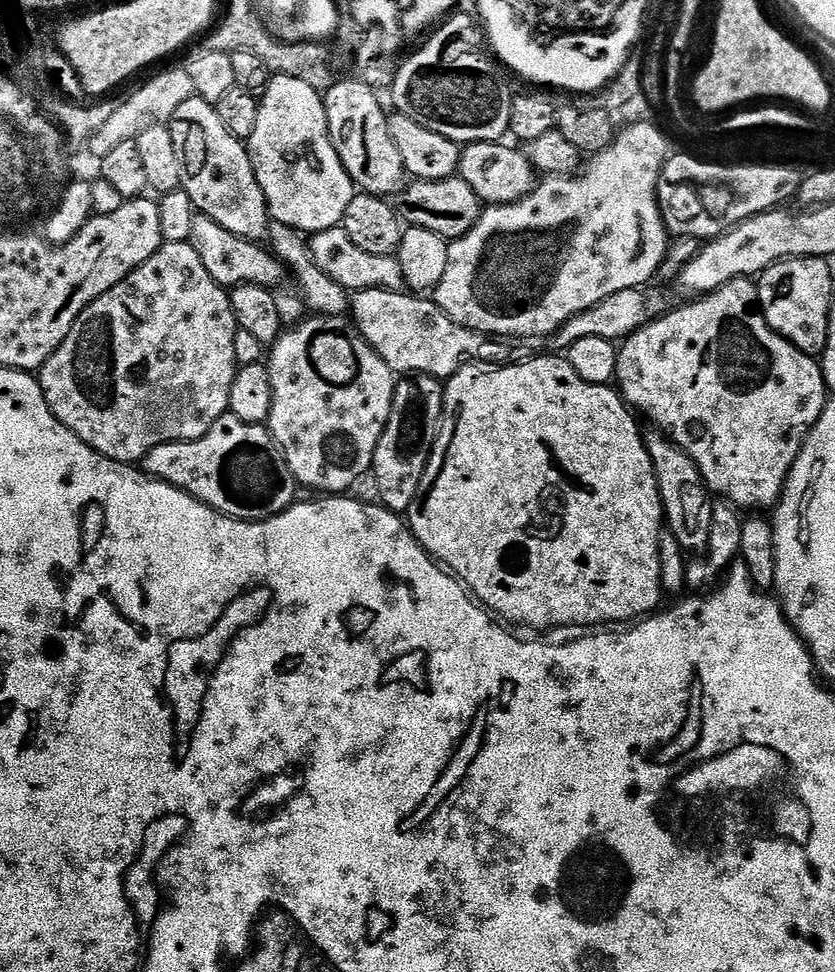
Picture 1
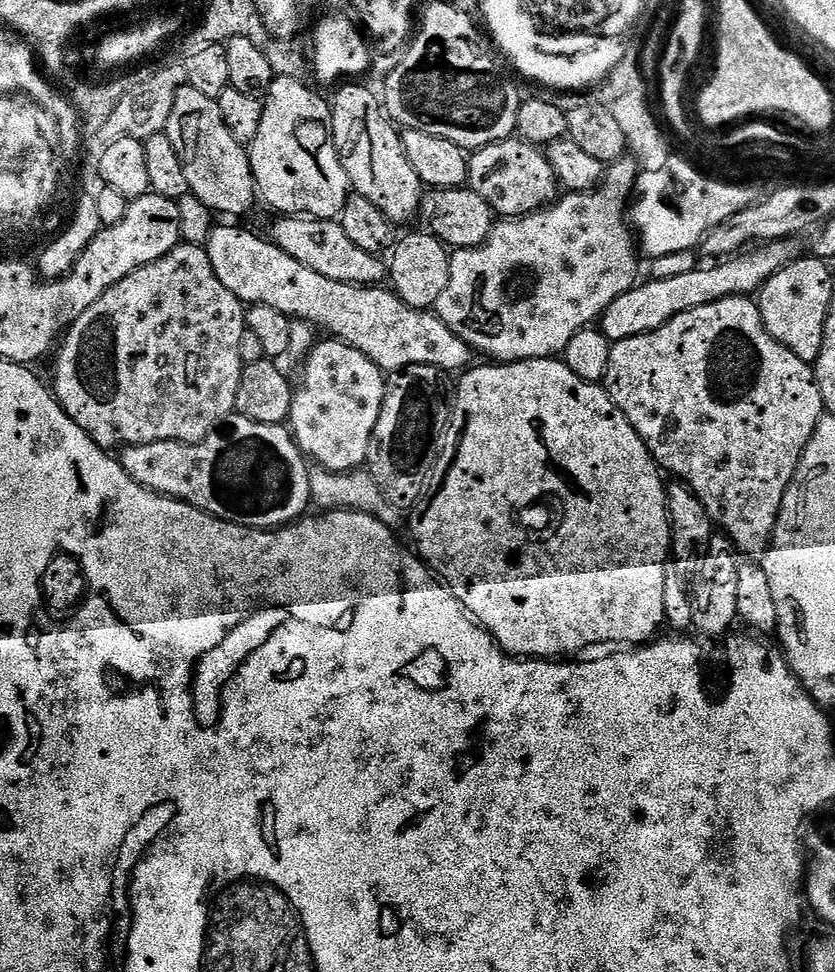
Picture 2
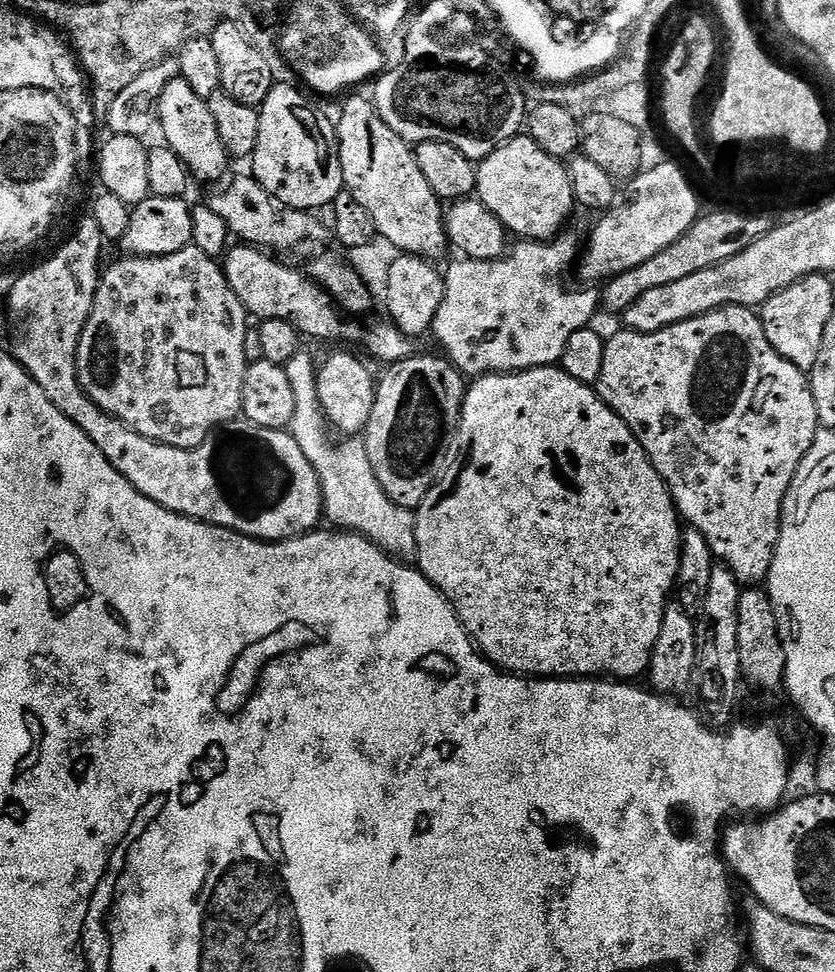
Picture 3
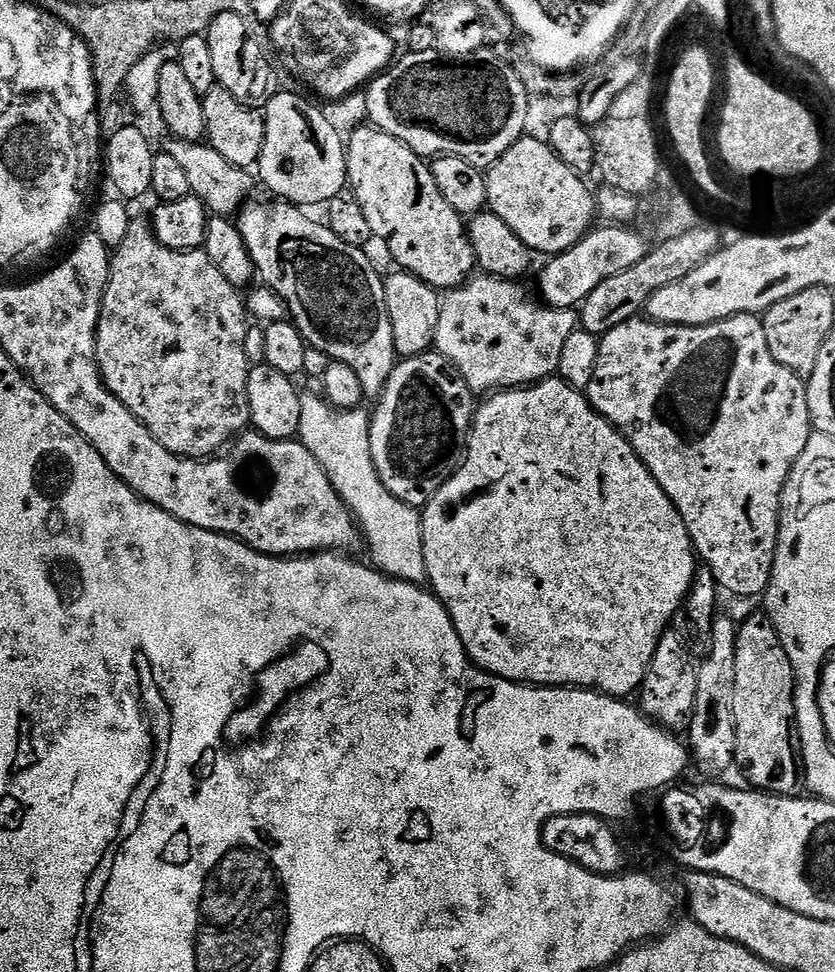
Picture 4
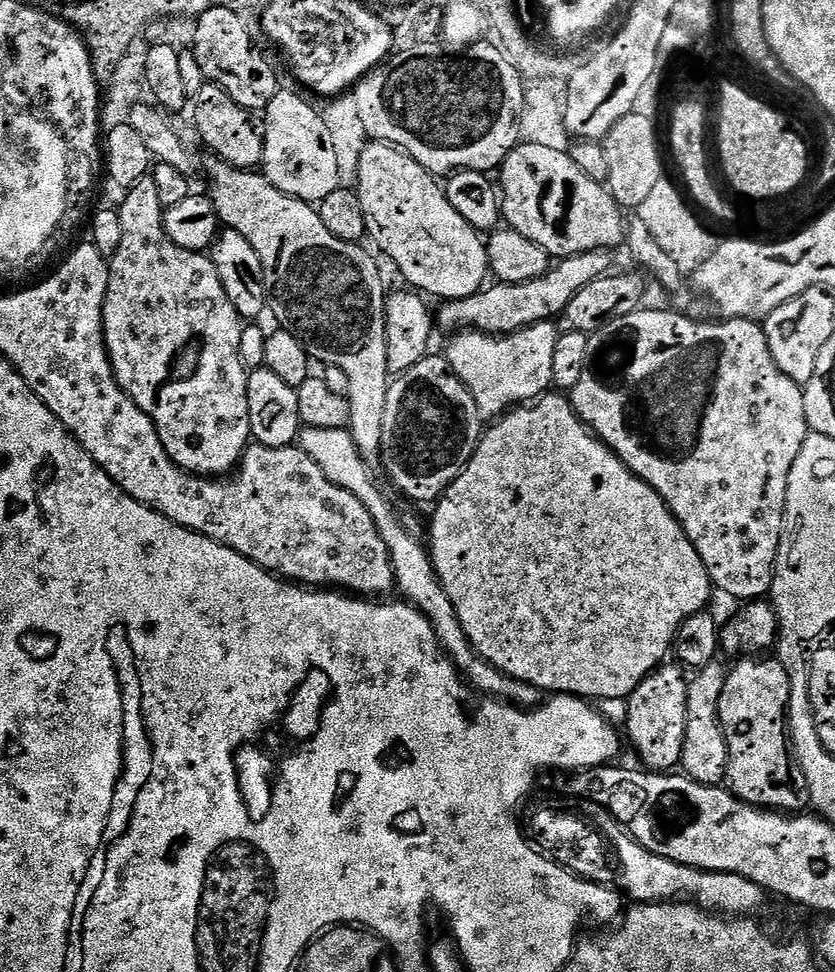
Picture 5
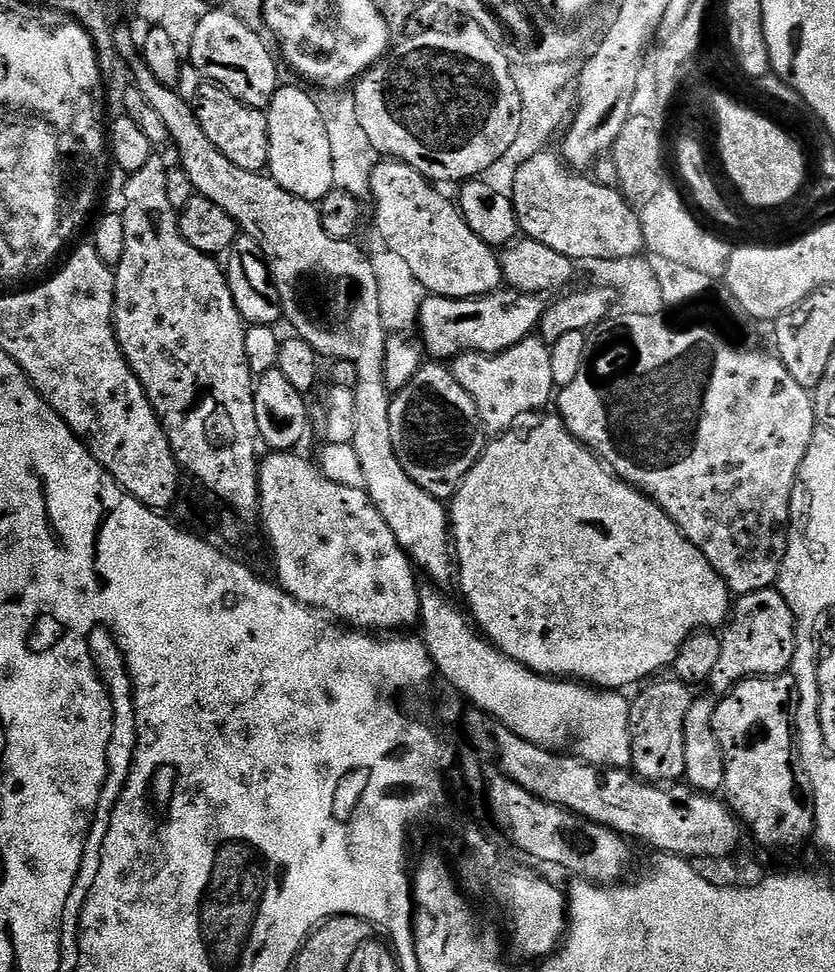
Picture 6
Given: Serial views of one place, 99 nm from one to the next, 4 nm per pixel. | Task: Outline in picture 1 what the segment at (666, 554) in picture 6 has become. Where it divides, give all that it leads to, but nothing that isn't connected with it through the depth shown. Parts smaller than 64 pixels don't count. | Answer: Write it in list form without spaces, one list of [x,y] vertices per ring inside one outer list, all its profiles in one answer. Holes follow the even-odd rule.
[[[540,356],[537,360],[516,363],[509,362],[491,370],[480,366],[465,366],[453,376],[447,377],[442,388],[442,419],[426,457],[418,494],[406,513],[406,523],[412,531],[412,537],[437,564],[455,576],[489,613],[505,621],[513,620],[528,628],[568,628],[571,624],[616,626],[619,625],[616,624],[619,620],[632,622],[649,615],[661,605],[658,550],[664,507],[658,494],[658,482],[650,456],[644,446],[642,431],[636,426],[637,417],[624,403],[615,387],[591,384],[578,378],[578,374],[574,374],[574,366],[570,366],[567,359]]]

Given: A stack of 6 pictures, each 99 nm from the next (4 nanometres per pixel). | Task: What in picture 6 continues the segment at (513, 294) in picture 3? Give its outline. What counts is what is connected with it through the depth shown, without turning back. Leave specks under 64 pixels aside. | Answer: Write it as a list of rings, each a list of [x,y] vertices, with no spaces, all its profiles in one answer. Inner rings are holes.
[[[539,338],[526,339],[495,354],[465,352],[455,357],[450,367],[454,378],[458,378],[458,386],[474,398],[481,425],[489,433],[496,432],[492,434],[507,433],[511,429],[508,427],[527,412],[536,412],[547,404],[549,407],[556,388],[554,373],[550,371],[550,347]]]

